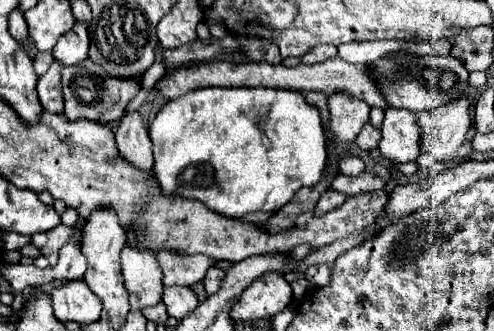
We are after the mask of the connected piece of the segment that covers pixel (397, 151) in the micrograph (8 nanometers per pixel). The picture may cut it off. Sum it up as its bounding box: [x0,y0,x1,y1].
[379,108,421,162]

